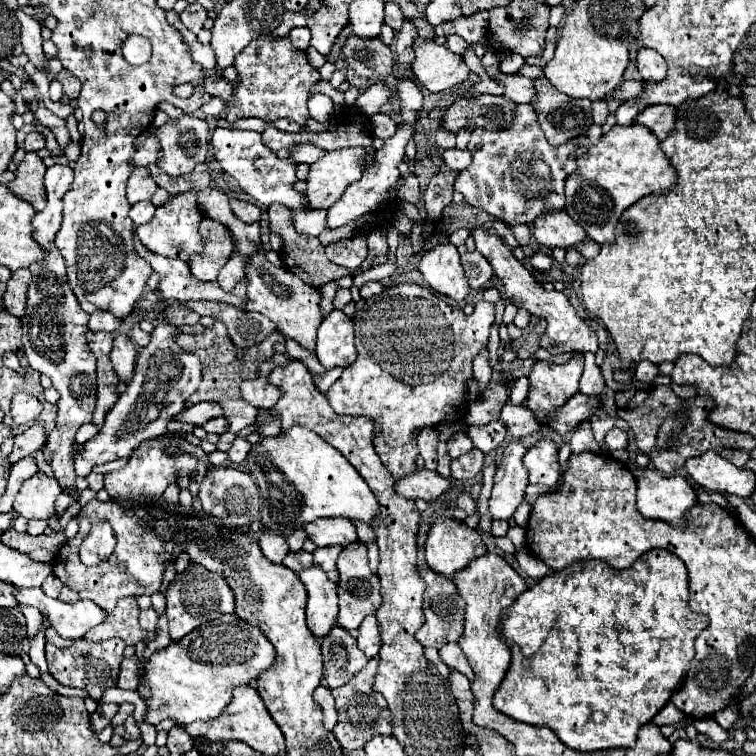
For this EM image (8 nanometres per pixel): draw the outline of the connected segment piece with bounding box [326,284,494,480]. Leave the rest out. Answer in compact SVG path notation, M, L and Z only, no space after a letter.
M396 284L386 288L382 294L372 296L370 300L366 300L364 308L358 310L354 314L354 330L356 330L356 350L358 350L358 358L356 362L352 362L350 366L344 368L340 380L336 380L330 390L326 392L326 400L330 402L330 406L334 408L336 414L348 414L348 416L368 416L374 420L374 450L380 456L382 464L390 470L390 474L398 480L410 472L416 470L416 456L418 456L418 446L416 446L416 436L414 436L414 428L428 428L428 426L438 426L442 424L442 420L446 416L454 416L454 418L464 418L466 414L466 388L464 382L472 376L472 358L488 346L488 334L490 334L490 326L494 324L494 304L486 302L486 300L478 301L472 314L464 316L462 308L458 306L448 306L442 298L438 298L430 288L418 286L418 284Z

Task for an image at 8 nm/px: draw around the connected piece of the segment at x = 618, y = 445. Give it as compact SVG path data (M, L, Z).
M612 428L612 430L604 436L604 442L606 442L606 446L608 446L610 450L622 450L622 448L628 446L628 436L626 436L626 432L620 430L620 428Z

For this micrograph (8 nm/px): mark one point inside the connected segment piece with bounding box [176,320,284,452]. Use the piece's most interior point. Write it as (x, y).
(224, 367)

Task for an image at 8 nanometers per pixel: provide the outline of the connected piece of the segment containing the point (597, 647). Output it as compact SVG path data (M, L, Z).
M650 550L650 552L642 554L636 560L636 564L632 564L626 570L614 570L600 560L590 560L590 562L574 562L564 570L550 572L548 576L538 580L532 588L522 592L512 602L512 606L502 610L500 622L502 622L500 624L502 636L512 650L512 662L508 666L508 672L504 676L500 688L494 694L494 708L518 722L526 722L532 726L548 726L568 748L582 750L582 752L634 746L638 728L644 726L646 722L650 722L668 704L670 696L682 684L682 678L686 676L690 662L694 658L694 640L708 626L706 614L696 614L688 606L688 570L686 570L684 562L668 550Z

